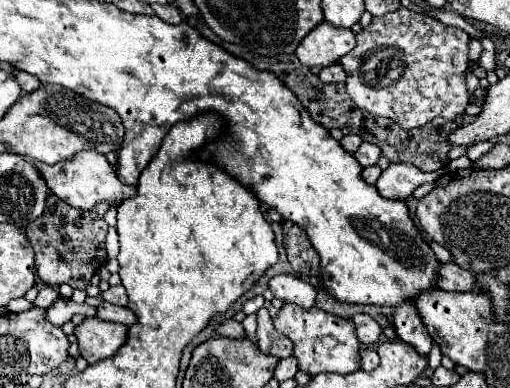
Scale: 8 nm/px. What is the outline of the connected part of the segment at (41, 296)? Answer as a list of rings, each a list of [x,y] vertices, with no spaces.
[[[42,287],[40,293],[38,293],[38,297],[36,297],[36,301],[34,301],[34,307],[46,309],[46,307],[50,307],[58,297],[60,297],[60,295],[58,295],[58,291],[56,291],[54,287]]]

